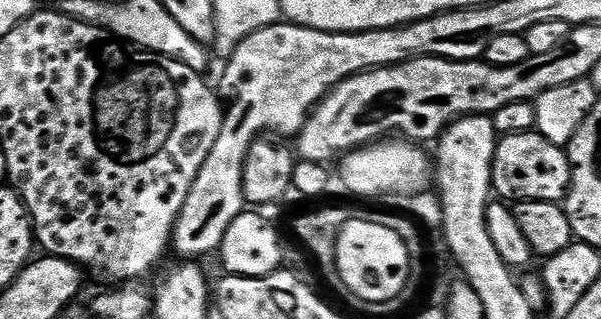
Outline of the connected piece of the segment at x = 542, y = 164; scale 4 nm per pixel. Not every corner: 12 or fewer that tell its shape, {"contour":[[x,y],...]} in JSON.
{"contour":[[536,131],[501,137],[493,193],[560,202],[568,152]]}

